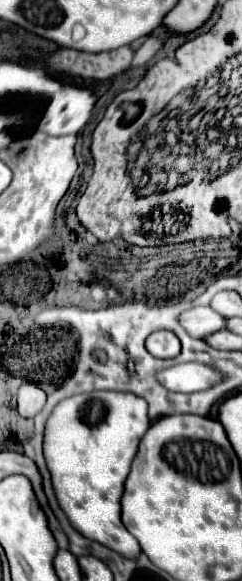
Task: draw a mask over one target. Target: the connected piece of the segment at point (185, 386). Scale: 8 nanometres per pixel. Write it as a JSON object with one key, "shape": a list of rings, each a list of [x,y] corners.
{"shape":[[[200,362],[178,364],[158,374],[158,380],[162,386],[166,386],[172,392],[186,392],[186,394],[208,390],[218,382],[222,382],[222,378],[224,378],[222,372]]]}

